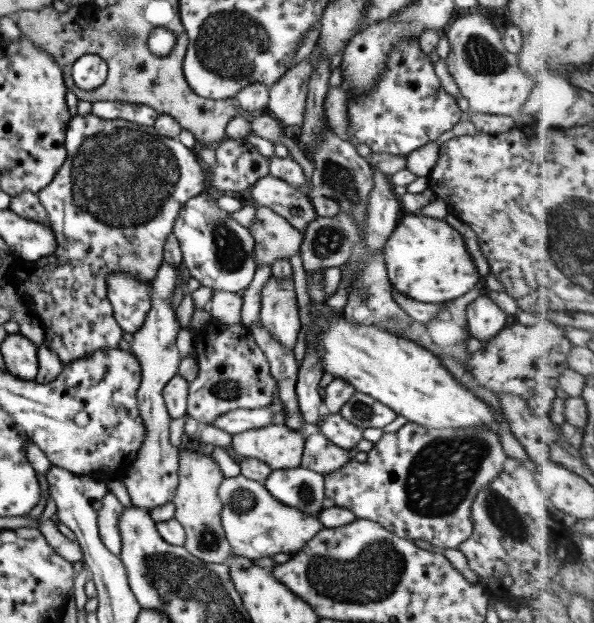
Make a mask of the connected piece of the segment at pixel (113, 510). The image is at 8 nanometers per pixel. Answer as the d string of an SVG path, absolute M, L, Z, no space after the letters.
M108 490L101 497L102 507L96 512L97 535L104 547L112 553L120 553L120 535L118 532L118 521L122 513L122 504L114 494Z

